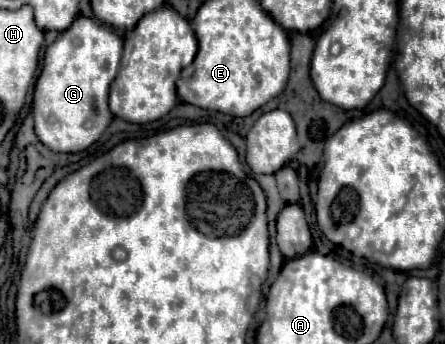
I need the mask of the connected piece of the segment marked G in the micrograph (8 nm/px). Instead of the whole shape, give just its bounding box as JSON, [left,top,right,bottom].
[32,16,122,152]

